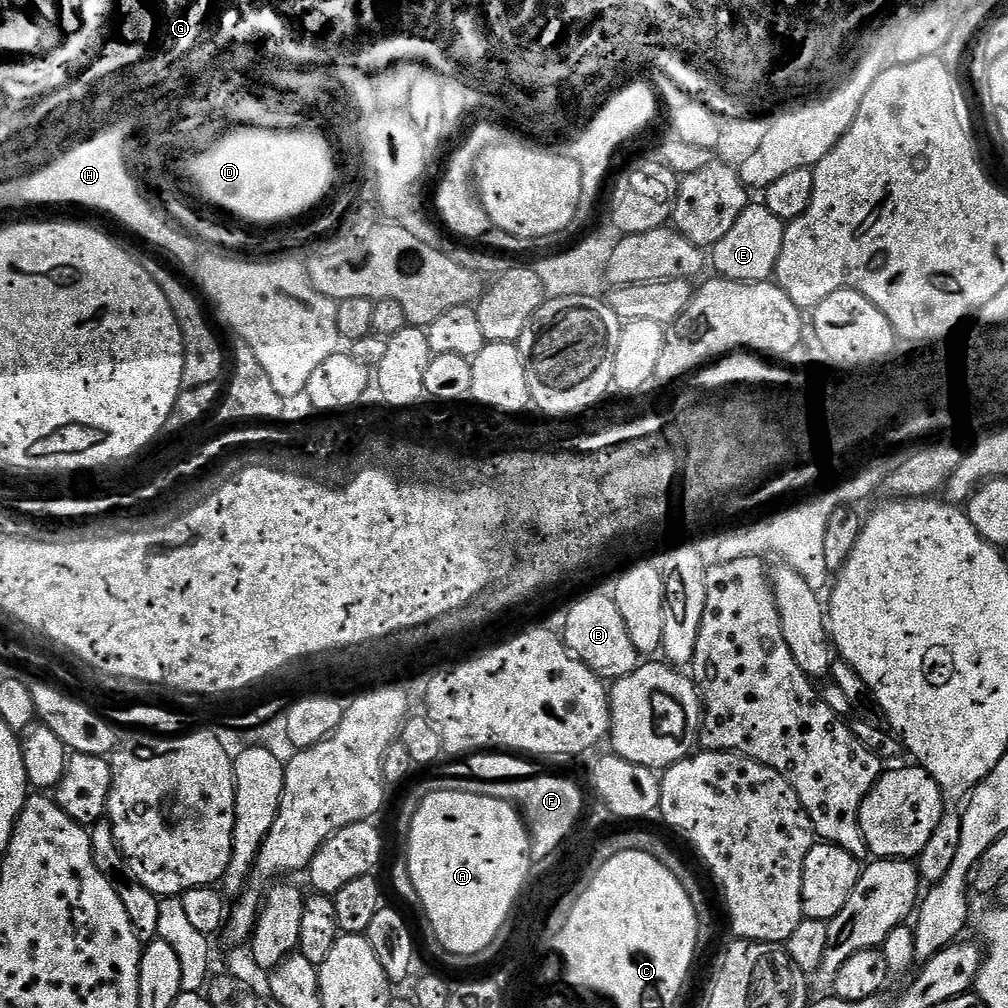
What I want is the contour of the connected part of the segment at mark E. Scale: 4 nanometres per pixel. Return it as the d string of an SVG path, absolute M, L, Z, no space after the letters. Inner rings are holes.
M752 202L746 210L742 210L742 214L738 218L738 222L734 222L734 226L726 234L726 238L722 238L722 242L718 242L710 250L710 264L717 268L719 275L726 280L741 280L747 284L758 284L768 282L773 279L776 263L782 254L782 242L784 241L785 221L779 220L777 216L766 207L763 202Z

